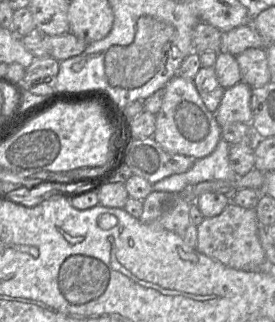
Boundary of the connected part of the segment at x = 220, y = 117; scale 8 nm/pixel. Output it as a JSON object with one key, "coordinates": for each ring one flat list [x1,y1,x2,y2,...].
{"coordinates":[[244,81,225,89,220,105,215,112,218,124,220,126,232,122,251,124,251,96,252,87]]}

